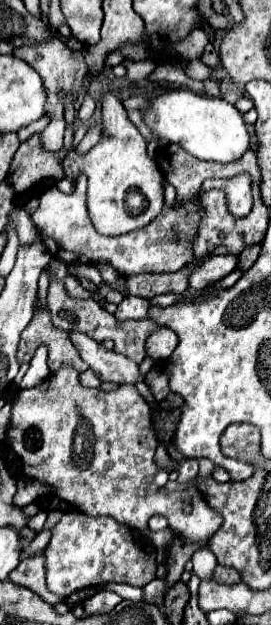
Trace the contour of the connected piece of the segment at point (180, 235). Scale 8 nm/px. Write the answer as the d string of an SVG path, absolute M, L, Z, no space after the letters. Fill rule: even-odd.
M79 175L75 179L75 191L71 195L63 195L57 189L45 191L41 195L39 209L31 215L31 219L53 259L65 263L85 263L93 267L109 263L119 275L125 277L139 273L175 273L191 263L195 257L193 243L199 233L203 215L205 213L199 199L191 199L187 203L175 201L171 207L165 203L163 213L143 229L123 233L119 237L107 237L97 233L97 229L91 225L87 213L87 177Z

